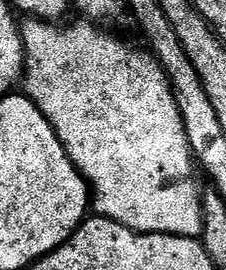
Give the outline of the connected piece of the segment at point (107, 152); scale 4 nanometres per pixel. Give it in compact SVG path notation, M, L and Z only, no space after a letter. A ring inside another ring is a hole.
M34 17L28 18L26 22L24 22L21 27L21 30L23 32L23 50L25 52L25 74L21 80L22 90L41 109L41 113L49 121L49 125L53 125L53 129L57 133L57 137L65 145L65 149L69 153L69 157L72 159L73 162L75 162L75 166L78 167L80 173L83 175L83 178L87 180L90 190L93 192L94 210L96 207L96 209L99 210L96 212L98 212L98 214L102 216L102 218L111 219L115 223L125 225L131 231L138 231L144 235L184 235L185 237L189 237L190 239L199 239L203 233L203 197L201 194L201 186L199 187L198 181L195 180L193 176L191 176L191 174L193 174L194 171L197 170L197 164L195 162L195 157L191 152L191 141L186 133L186 125L183 123L182 113L179 111L179 105L176 99L175 90L172 87L167 72L164 70L159 59L157 59L150 50L145 49L145 51L139 52L137 48L130 47L130 45L127 43L122 43L122 41L119 40L117 36L110 35L110 33L107 32L110 30L104 29L102 26L96 25L94 22L91 21L82 21L83 23L75 23L72 25L72 27L59 27L63 25L56 25L54 22L44 21L41 19L36 19Z

